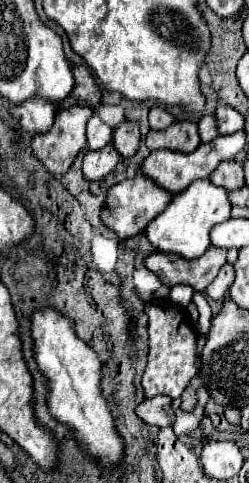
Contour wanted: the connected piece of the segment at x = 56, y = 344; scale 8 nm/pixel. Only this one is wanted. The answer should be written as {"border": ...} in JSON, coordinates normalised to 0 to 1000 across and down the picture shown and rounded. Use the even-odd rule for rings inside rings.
{"border":[[[217,640],[145,644],[129,652],[129,702],[161,768],[193,785],[201,855],[265,876],[313,917],[353,934],[353,942],[394,946],[418,963],[482,959],[498,946],[490,909],[458,888],[458,867],[426,830],[402,818],[402,747],[386,731],[297,694],[297,673],[281,660],[249,656]]]}

